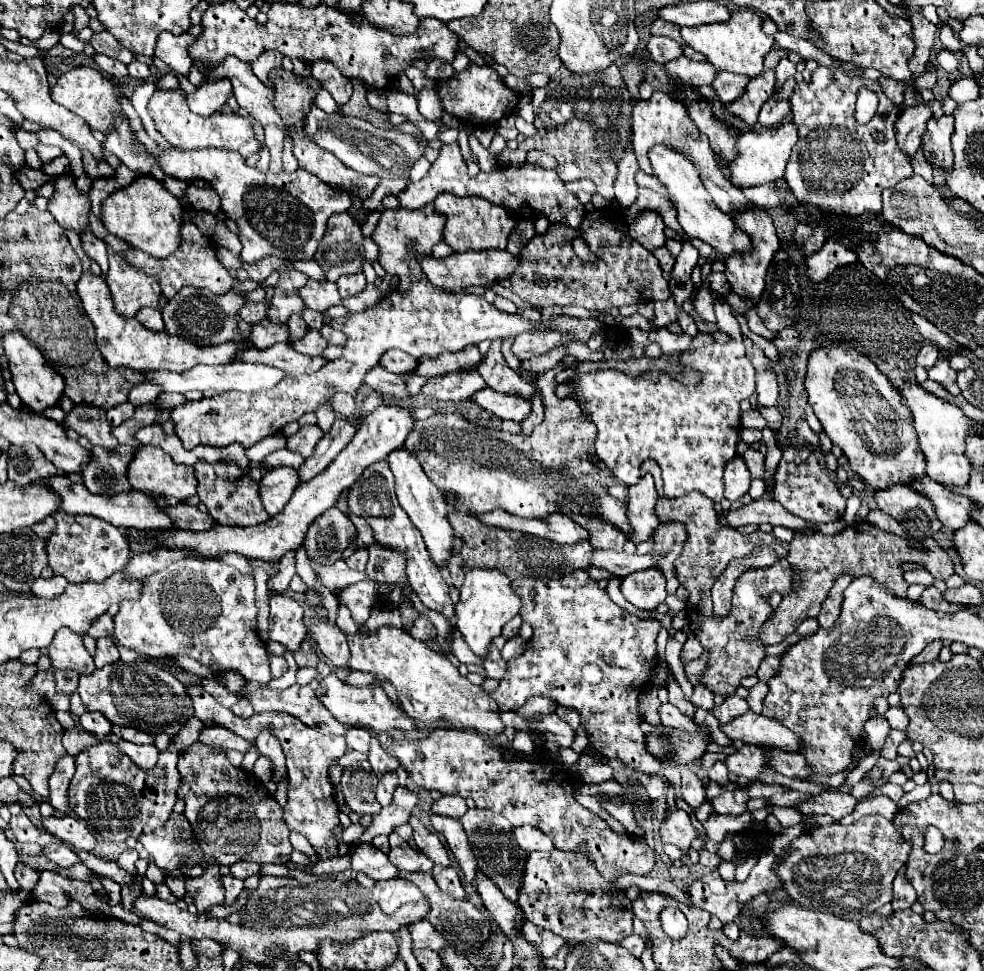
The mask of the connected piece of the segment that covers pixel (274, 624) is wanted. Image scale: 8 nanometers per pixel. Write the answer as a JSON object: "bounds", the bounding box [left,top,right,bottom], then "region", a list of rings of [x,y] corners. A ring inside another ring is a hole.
{"bounds":[269,594,305,650],"region":[[[275,594],[271,598],[269,614],[269,638],[283,644],[287,650],[297,650],[305,636],[303,608],[285,594]]]}

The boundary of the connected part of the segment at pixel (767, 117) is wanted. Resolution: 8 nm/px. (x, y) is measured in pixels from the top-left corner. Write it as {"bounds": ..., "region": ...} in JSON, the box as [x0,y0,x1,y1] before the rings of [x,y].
{"bounds":[759,94,791,128],"region":[[[773,94],[771,100],[767,100],[765,106],[761,108],[759,124],[765,128],[781,126],[787,122],[789,116],[791,116],[791,102],[789,100],[777,100],[777,96]]]}

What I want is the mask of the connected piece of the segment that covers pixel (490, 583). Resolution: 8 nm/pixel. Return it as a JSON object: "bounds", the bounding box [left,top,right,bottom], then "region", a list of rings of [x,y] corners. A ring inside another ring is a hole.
{"bounds":[455,568,521,658],"region":[[[473,568],[473,570],[469,570],[465,574],[465,582],[459,588],[459,592],[461,592],[461,598],[455,604],[455,612],[459,616],[457,630],[463,634],[469,648],[479,658],[483,658],[487,654],[487,646],[489,646],[491,638],[499,636],[501,628],[519,612],[521,598],[511,588],[509,576],[503,574],[501,570],[497,572],[497,568],[493,568],[493,570],[489,570],[489,568]]]}

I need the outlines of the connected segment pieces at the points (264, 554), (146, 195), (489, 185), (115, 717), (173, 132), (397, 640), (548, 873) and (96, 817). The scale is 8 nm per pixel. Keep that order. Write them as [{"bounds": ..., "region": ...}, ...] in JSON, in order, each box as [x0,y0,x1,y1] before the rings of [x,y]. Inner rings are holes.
[{"bounds":[123,406,415,560],"region":[[[381,406],[375,412],[371,412],[367,418],[363,418],[361,428],[353,436],[353,440],[343,448],[343,452],[313,480],[301,482],[295,488],[293,498],[289,504],[273,518],[269,518],[263,524],[257,526],[225,526],[217,524],[211,530],[195,532],[195,530],[183,530],[183,528],[165,528],[165,530],[139,530],[139,528],[123,528],[125,534],[129,534],[129,540],[137,544],[149,544],[151,540],[157,544],[157,548],[169,548],[169,550],[191,550],[201,556],[221,556],[227,552],[237,552],[247,558],[261,558],[261,560],[279,560],[285,552],[295,550],[303,544],[305,532],[309,524],[321,516],[327,508],[335,506],[339,500],[339,494],[349,488],[361,472],[379,460],[385,460],[389,452],[395,448],[401,448],[407,434],[413,430],[415,418],[413,408],[401,408],[401,406]]]},{"bounds":[103,176,183,258],"region":[[[141,176],[137,182],[129,184],[129,188],[113,192],[113,196],[103,202],[103,222],[111,234],[125,240],[133,248],[157,258],[165,258],[181,244],[183,206],[181,200],[177,200],[159,180],[153,176]]]},{"bounds":[399,144,585,228],"region":[[[443,144],[439,150],[439,158],[431,164],[429,174],[419,182],[411,182],[401,194],[399,202],[403,208],[415,210],[429,202],[433,202],[439,194],[449,192],[455,196],[481,196],[493,204],[501,204],[515,212],[521,218],[537,218],[545,216],[551,224],[565,224],[571,228],[579,228],[585,218],[585,208],[577,200],[575,194],[567,192],[561,178],[555,170],[543,170],[531,164],[521,168],[497,168],[495,172],[479,172],[477,176],[467,174],[467,164],[459,152],[459,144]]]},{"bounds":[77,662,193,736],"region":[[[145,662],[133,666],[109,664],[101,670],[97,668],[93,674],[109,674],[111,678],[109,686],[105,690],[89,694],[91,676],[81,676],[77,694],[81,696],[81,702],[85,704],[87,710],[105,714],[113,724],[139,728],[153,736],[159,732],[173,736],[175,732],[179,732],[183,722],[193,716],[193,702],[191,696],[187,694],[187,688],[181,682],[177,682],[175,676],[169,676],[169,672],[161,672],[161,668],[153,668],[153,664],[145,664]]]},{"bounds":[149,90,261,158],"region":[[[157,90],[153,94],[153,98],[149,100],[149,114],[155,122],[155,128],[163,134],[163,138],[171,144],[171,146],[179,146],[179,148],[189,148],[189,150],[201,150],[201,148],[229,148],[229,150],[237,150],[243,158],[255,154],[261,150],[261,142],[255,136],[255,130],[251,126],[249,120],[245,120],[243,116],[235,114],[235,112],[227,112],[227,114],[217,114],[209,120],[197,118],[195,114],[191,114],[191,110],[187,108],[181,90],[173,90],[173,92],[163,92]]]},{"bounds":[347,626,505,738],"region":[[[383,626],[367,638],[357,634],[347,640],[351,648],[349,668],[361,670],[361,654],[369,654],[363,662],[363,672],[371,672],[377,678],[389,680],[397,688],[397,698],[403,712],[407,712],[407,716],[413,720],[425,724],[441,720],[447,726],[473,728],[487,738],[497,738],[503,734],[505,724],[501,722],[501,710],[497,702],[481,686],[475,686],[461,676],[443,654],[431,650],[425,646],[425,642],[415,640],[409,632]]]},{"bounds":[517,848,633,944],"region":[[[555,848],[551,852],[529,852],[517,906],[529,922],[563,936],[567,942],[603,940],[617,944],[633,932],[631,902],[595,870],[585,850],[563,852]]]},{"bounds":[67,738,181,842],"region":[[[171,738],[169,748],[159,752],[157,764],[146,772],[121,752],[115,742],[103,740],[75,758],[75,776],[67,794],[69,808],[107,840],[123,842],[129,836],[139,838],[141,834],[149,834],[155,828],[161,828],[173,812],[181,782],[177,772],[177,756],[179,752]],[[135,810],[141,816],[135,816]]]}]

